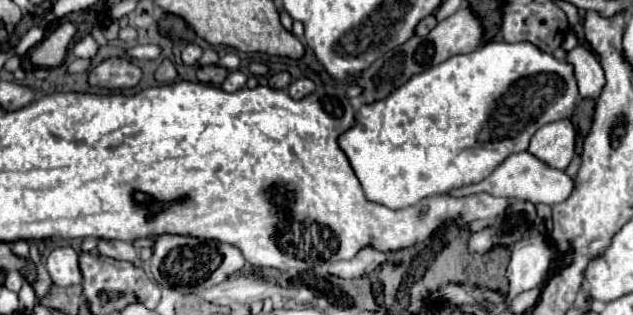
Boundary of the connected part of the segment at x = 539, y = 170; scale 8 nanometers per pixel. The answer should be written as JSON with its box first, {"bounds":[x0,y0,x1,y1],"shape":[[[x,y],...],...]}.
{"bounds":[450,151,576,205],"shape":[[[524,151],[524,153],[510,155],[484,181],[476,183],[476,185],[470,185],[470,187],[453,190],[450,194],[455,197],[464,197],[486,191],[486,193],[496,195],[496,197],[510,197],[510,199],[524,199],[524,201],[532,201],[532,203],[556,205],[560,201],[566,201],[572,195],[574,183],[576,183],[574,177],[568,177],[566,171],[550,167],[550,165],[542,163],[540,159],[536,159],[532,153]]]}

